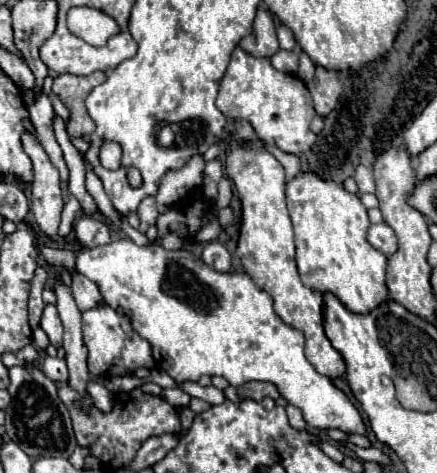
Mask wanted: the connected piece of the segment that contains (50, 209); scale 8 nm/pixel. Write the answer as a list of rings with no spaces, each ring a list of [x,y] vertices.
[[[24,131],[22,133],[22,147],[32,159],[34,167],[34,179],[32,179],[32,211],[34,219],[42,233],[48,237],[54,237],[58,233],[60,225],[60,213],[64,207],[62,201],[62,189],[60,189],[60,177],[52,161],[48,159],[38,133]]]

